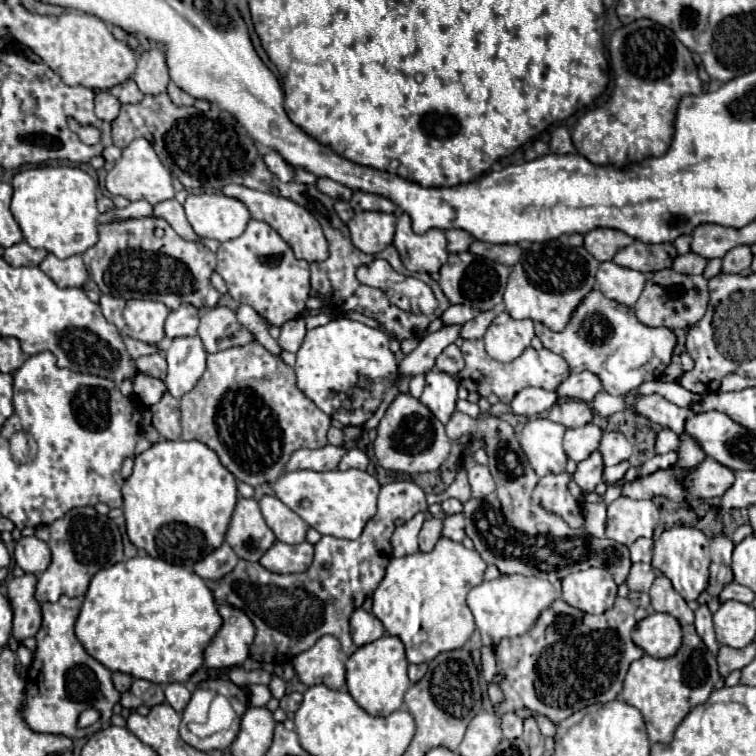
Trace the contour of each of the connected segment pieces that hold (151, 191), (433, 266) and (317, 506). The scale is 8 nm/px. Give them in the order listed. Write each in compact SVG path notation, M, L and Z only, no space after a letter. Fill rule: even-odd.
M137 139L131 141L125 149L123 149L123 157L119 159L119 163L107 173L107 183L105 183L107 191L111 195L121 195L127 201L139 201L145 199L151 205L161 203L165 199L175 197L175 189L171 183L171 171L159 161L153 145L149 145L149 141L145 139Z
M401 213L397 219L393 245L411 273L439 273L449 255L445 233L441 229L429 229L425 235L413 233L411 217L407 213Z
M361 469L349 471L291 471L281 475L273 483L275 495L293 509L305 523L317 529L321 535L333 535L339 539L357 539L377 513L379 481Z

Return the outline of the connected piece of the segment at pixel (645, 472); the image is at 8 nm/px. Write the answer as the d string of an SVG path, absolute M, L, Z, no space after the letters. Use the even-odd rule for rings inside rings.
M671 451L664 455L656 455L652 461L645 463L641 468L641 476L645 477L659 469L667 469L677 461L677 452Z

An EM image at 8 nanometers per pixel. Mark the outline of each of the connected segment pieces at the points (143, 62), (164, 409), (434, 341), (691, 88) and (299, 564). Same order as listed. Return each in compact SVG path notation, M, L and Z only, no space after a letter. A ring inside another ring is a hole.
M161 49L143 51L139 55L133 79L145 95L157 95L167 91L169 69L165 63L165 53Z
M169 391L163 393L161 401L149 407L153 413L153 427L163 439L179 439L181 423L179 423L179 399L175 399Z
M459 325L441 327L439 331L425 335L415 351L411 351L401 363L399 373L401 375L421 375L435 367L435 359L441 355L441 351L451 345L459 337Z
M637 19L619 27L609 41L615 89L603 107L587 111L575 125L571 137L577 151L593 165L625 169L647 157L661 157L673 137L679 99L703 91L691 51L675 33L651 19Z
M275 541L263 553L259 563L273 573L301 573L309 569L309 565L313 563L313 545L307 541L299 545L287 545Z

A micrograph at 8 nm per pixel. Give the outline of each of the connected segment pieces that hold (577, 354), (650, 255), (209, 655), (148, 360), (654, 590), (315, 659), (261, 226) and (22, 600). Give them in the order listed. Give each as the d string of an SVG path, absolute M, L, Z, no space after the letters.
M593 289L589 293L589 297L585 297L585 301L577 307L577 311L573 313L571 323L565 327L565 331L553 333L551 329L545 329L545 325L535 323L535 335L541 339L543 347L547 347L553 353L561 355L569 363L571 373L591 371L597 377L601 377L603 389L607 393L611 393L611 395L625 395L625 393L629 393L631 389L635 389L643 381L655 381L655 379L659 379L665 373L665 369L669 367L673 349L677 345L677 337L675 337L675 333L671 329L665 329L665 327L655 327L653 329L653 327L647 327L647 325L639 323L631 307L607 299L597 289Z
M633 241L629 247L621 249L617 257L613 259L621 267L629 267L641 273L647 271L661 271L669 269L677 257L677 249L673 243L661 243L661 245L645 245L641 241Z
M229 605L219 607L219 615L223 617L223 625L203 653L203 667L231 669L243 665L255 637L253 623L245 617L245 613L239 609L229 609Z
M145 355L137 359L137 367L141 373L153 377L153 379L167 379L167 361L163 355Z
M665 575L657 577L655 583L651 585L649 595L651 595L651 607L655 611L669 613L681 623L683 647L679 649L677 655L673 655L669 659L655 659L651 655L643 655L639 661L635 661L629 667L629 673L625 677L625 685L623 685L623 691L619 693L619 699L641 711L651 743L669 743L673 739L677 725L687 717L687 713L693 707L697 707L709 699L713 685L719 681L719 673L717 673L715 657L709 653L709 649L705 649L705 645L701 643L701 639L695 633L693 609L673 589L671 581Z
M325 635L311 649L299 653L293 667L303 685L325 685L337 691L345 687L345 661L341 643L333 635Z
M251 219L245 233L229 239L217 249L217 269L227 283L229 295L237 303L251 305L267 325L283 327L283 323L301 317L309 299L309 263L295 259L291 247L265 221Z
M25 573L23 577L13 577L7 583L7 599L13 607L13 637L23 641L35 637L41 627L41 605L35 599L37 577Z

